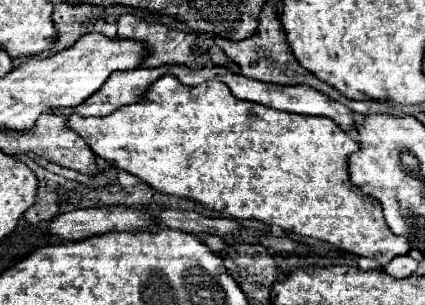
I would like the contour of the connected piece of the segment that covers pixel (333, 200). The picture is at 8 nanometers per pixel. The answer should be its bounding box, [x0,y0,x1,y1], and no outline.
[67,76,409,262]

